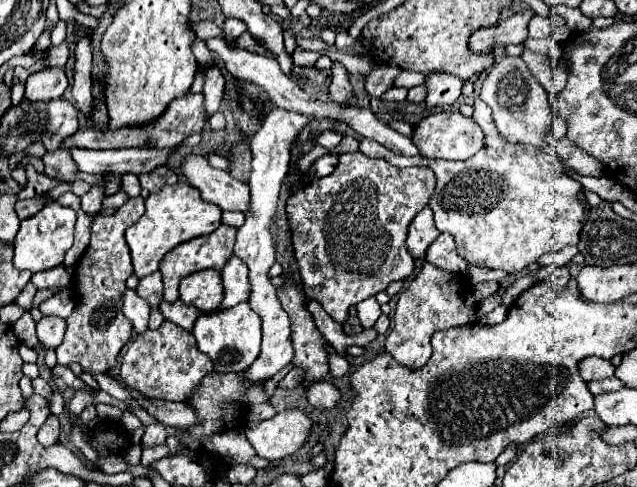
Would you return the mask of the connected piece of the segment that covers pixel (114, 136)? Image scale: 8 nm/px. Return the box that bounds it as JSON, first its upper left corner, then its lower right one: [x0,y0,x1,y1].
[60,93,204,151]

